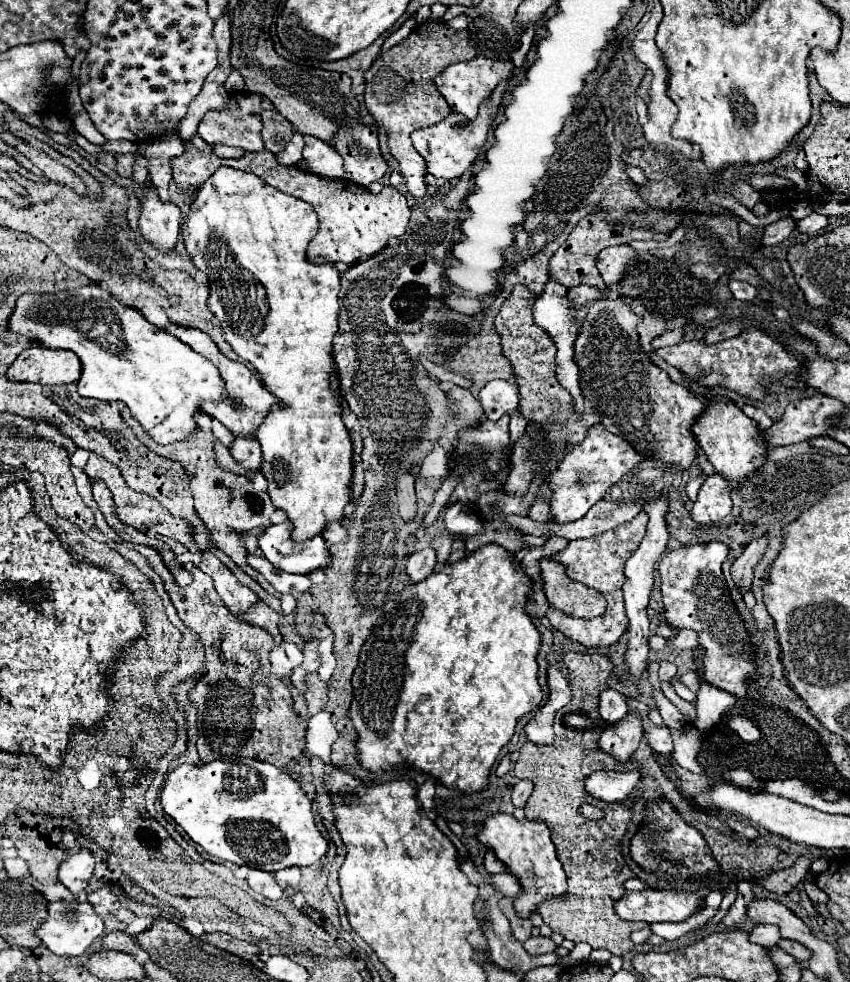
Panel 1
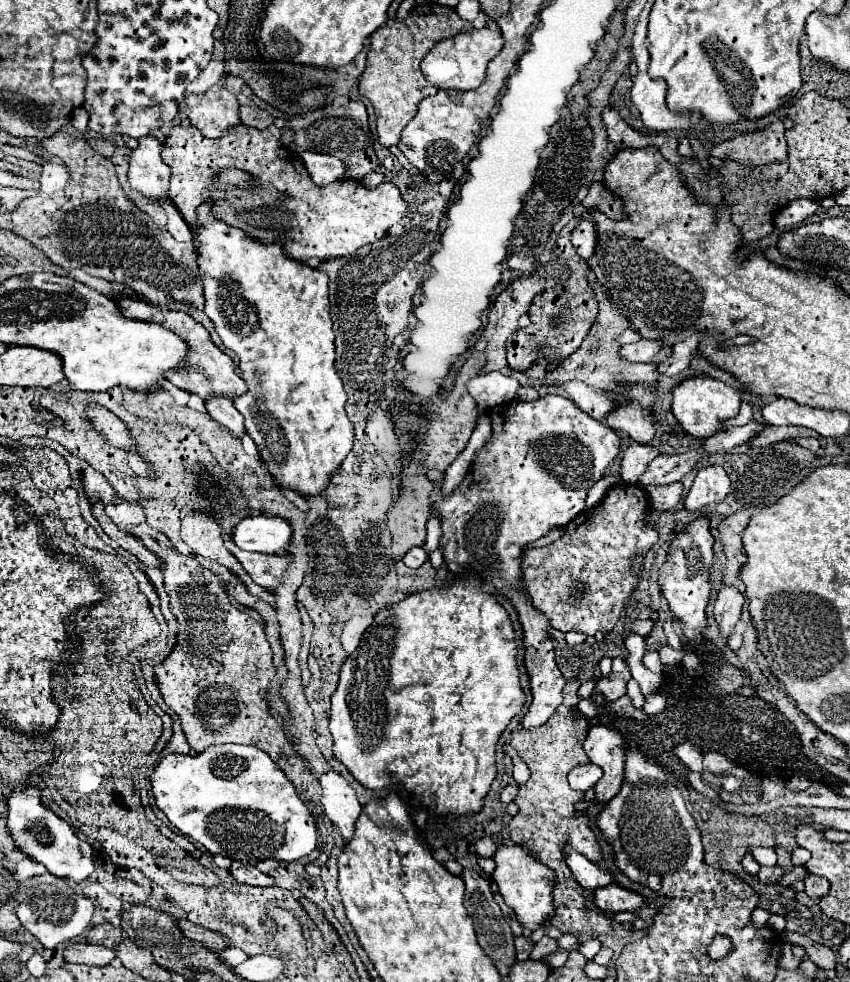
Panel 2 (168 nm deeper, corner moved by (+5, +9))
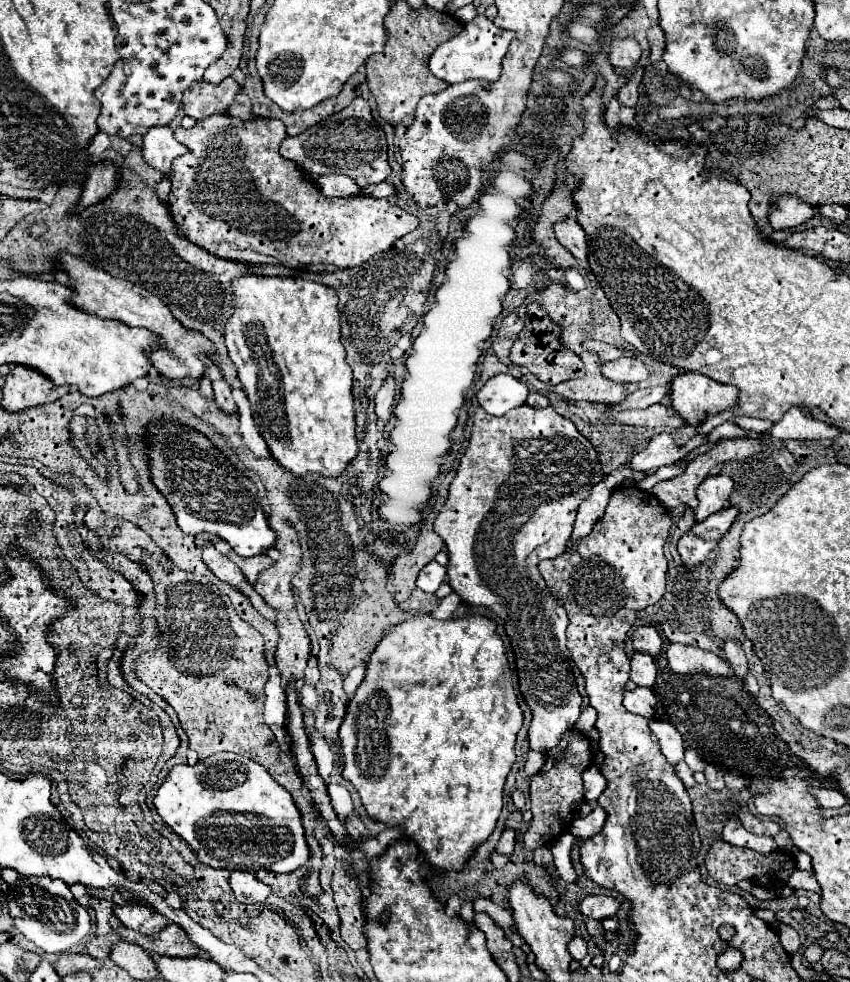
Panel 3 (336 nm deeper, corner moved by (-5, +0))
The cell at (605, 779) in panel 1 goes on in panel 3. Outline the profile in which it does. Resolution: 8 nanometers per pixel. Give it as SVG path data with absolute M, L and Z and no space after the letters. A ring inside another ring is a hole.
M591 765L587 771L583 771L583 795L587 801L595 801L603 791L605 791L605 777L601 775L599 767Z

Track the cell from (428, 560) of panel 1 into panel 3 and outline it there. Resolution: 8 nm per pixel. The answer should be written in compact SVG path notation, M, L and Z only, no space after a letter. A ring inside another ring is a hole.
M431 561L417 575L417 587L427 593L435 593L443 581L445 581L445 567L441 567L437 561Z

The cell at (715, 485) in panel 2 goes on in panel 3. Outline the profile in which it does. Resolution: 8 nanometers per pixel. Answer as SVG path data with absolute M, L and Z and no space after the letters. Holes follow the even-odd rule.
M715 475L707 477L699 487L697 487L697 499L699 505L695 509L695 519L705 521L709 515L721 511L727 507L729 495L733 491L733 483L727 475Z

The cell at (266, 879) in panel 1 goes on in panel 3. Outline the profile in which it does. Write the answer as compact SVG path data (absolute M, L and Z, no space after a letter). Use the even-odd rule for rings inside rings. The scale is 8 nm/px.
M233 871L229 877L229 885L239 899L239 903L259 903L271 895L271 887L261 883L253 873Z

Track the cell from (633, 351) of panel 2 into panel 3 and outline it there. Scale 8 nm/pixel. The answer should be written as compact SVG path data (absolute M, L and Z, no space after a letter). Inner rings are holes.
M621 357L615 361L603 363L603 375L619 383L639 383L649 377L649 371L643 365L643 361L637 357Z

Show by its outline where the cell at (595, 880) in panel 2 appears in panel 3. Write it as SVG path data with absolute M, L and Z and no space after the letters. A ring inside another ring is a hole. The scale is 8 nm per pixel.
M563 833L559 839L553 841L551 845L551 851L553 851L553 857L555 857L555 869L559 871L559 877L563 881L569 881L569 883L575 883L577 881L577 873L575 873L575 867L571 863L571 849L575 845L575 837L567 833Z

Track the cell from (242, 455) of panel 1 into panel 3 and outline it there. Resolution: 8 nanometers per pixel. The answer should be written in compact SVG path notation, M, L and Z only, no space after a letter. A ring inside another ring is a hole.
M225 379L221 381L213 381L213 391L215 391L215 403L221 411L225 411L227 415L235 415L237 413L237 405L231 397L231 387Z

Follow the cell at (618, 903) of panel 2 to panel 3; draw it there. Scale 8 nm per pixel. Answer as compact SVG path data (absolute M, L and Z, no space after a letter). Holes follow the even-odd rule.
M589 895L583 899L583 903L579 903L579 911L583 915L599 919L599 921L615 917L619 909L621 909L621 903L613 897L605 897L605 895Z

